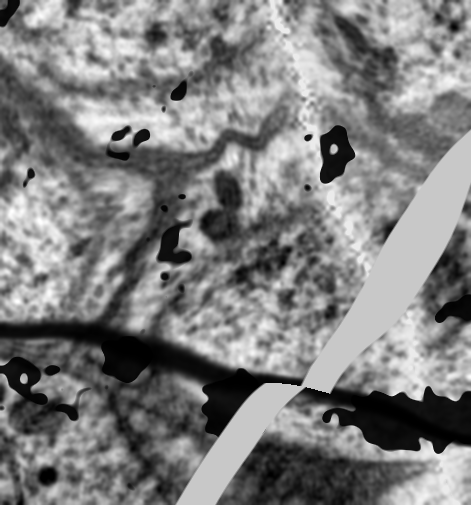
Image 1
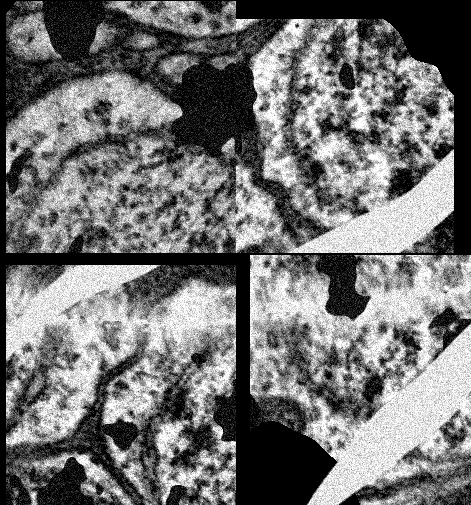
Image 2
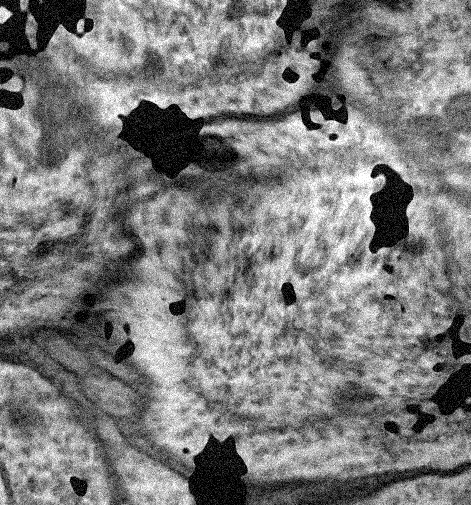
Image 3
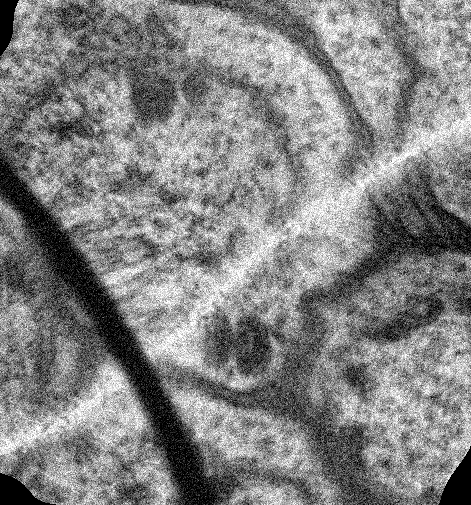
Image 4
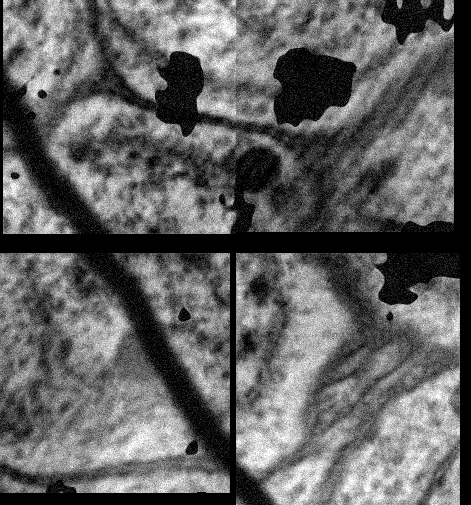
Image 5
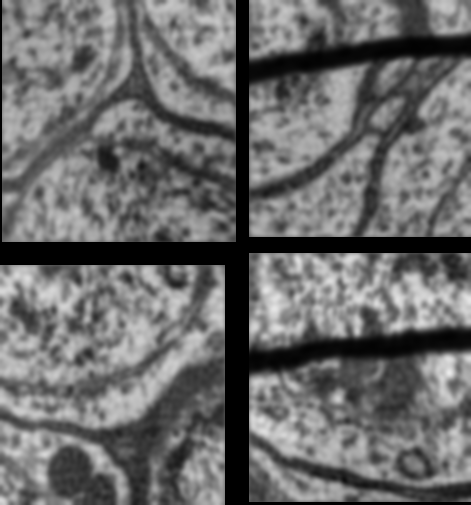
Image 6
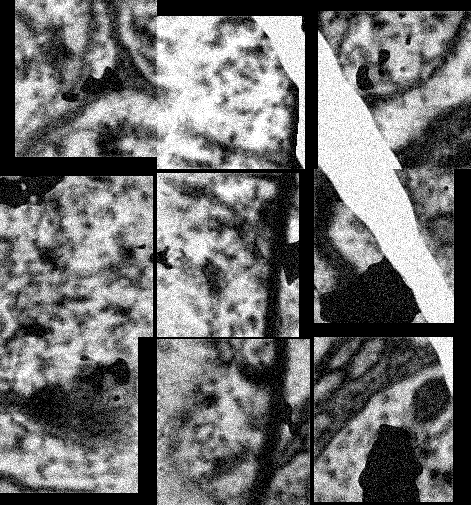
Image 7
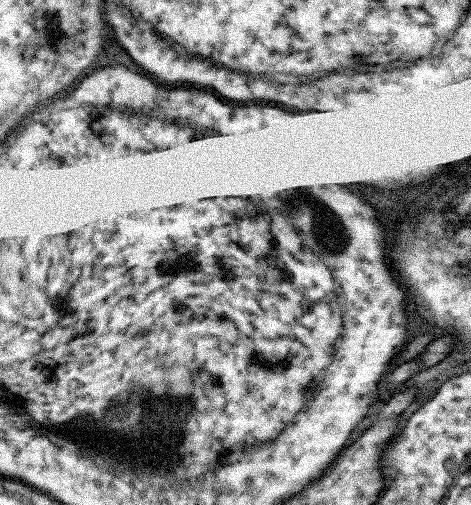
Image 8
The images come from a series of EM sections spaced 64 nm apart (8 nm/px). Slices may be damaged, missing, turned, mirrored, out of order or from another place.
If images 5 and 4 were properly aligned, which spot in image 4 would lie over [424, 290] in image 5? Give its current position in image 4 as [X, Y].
[436, 297]

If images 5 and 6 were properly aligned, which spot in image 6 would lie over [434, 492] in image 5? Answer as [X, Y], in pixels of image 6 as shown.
[460, 184]

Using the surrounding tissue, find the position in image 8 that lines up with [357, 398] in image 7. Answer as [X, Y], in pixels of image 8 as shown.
[427, 386]

